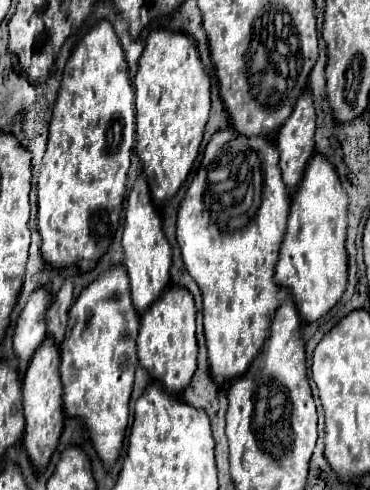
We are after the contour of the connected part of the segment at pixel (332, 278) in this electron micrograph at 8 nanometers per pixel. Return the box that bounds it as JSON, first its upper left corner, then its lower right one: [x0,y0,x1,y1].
[274,154,348,322]

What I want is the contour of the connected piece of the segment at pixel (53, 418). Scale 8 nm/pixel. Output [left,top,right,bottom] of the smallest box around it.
[22,338,64,470]

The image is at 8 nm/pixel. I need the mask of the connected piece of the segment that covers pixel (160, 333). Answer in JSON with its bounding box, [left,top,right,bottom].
[138,286,196,396]

